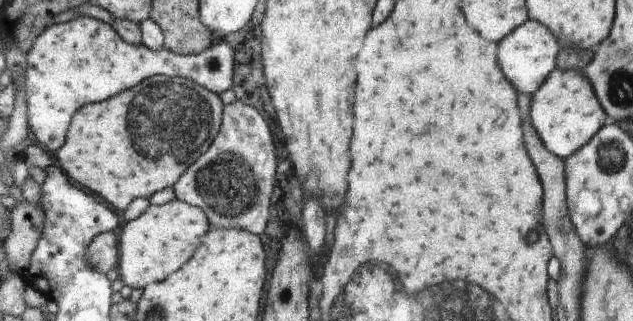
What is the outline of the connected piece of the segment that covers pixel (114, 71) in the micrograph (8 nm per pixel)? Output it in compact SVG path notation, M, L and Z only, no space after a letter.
M79 16L66 23L50 26L36 40L32 53L29 54L28 73L26 74L26 92L28 95L28 120L36 138L49 148L51 154L58 154L67 144L69 131L72 128L73 119L85 105L108 101L118 94L127 92L144 80L151 77L170 76L185 77L200 83L201 86L221 94L229 88L233 88L233 68L235 68L235 50L222 40L204 53L196 55L180 55L173 50L153 50L145 44L133 46L117 32L116 27L102 20Z

